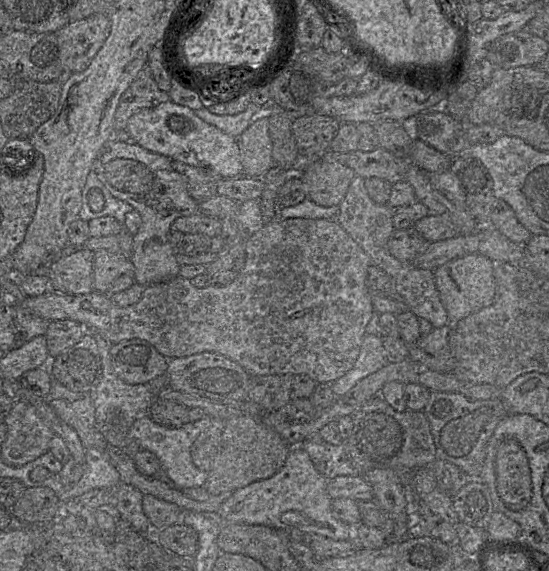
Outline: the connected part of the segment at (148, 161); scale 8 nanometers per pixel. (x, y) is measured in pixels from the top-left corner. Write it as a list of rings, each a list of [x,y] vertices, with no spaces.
[[[111,138],[100,149],[92,170],[115,198],[132,206],[141,217],[129,254],[135,283],[147,286],[179,275],[175,247],[167,241],[166,234],[174,220],[196,214],[199,202],[190,196],[185,178],[173,168],[173,161],[144,149],[131,138],[129,141]]]

